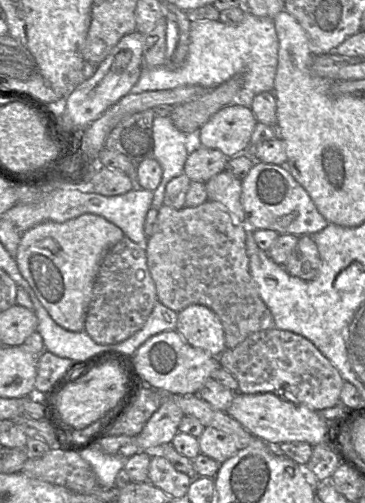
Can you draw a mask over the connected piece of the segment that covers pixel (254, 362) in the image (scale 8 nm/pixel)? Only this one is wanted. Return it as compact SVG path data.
M273 328L254 333L233 349L219 356L219 365L238 381L241 394L273 393L290 403L305 405L314 411L333 408L340 402L343 379L334 365L307 338L290 331Z

